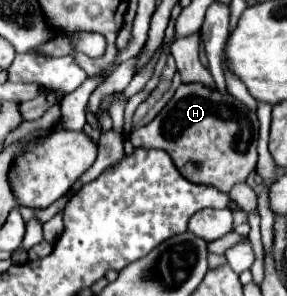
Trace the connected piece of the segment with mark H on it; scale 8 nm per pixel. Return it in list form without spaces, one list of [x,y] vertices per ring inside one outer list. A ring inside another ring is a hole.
[[[200,82],[180,84],[176,96],[146,126],[130,134],[130,142],[138,148],[158,148],[170,154],[178,172],[194,182],[214,186],[222,192],[244,182],[256,170],[258,160],[258,118],[232,94],[210,90]]]

